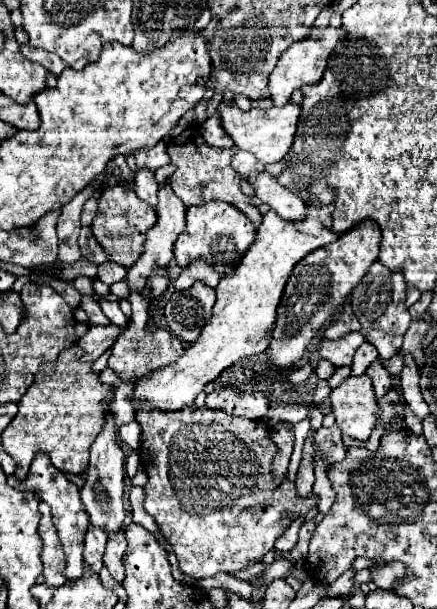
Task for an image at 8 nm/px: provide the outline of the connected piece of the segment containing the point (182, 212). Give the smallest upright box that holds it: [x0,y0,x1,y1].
[126,179,186,293]

